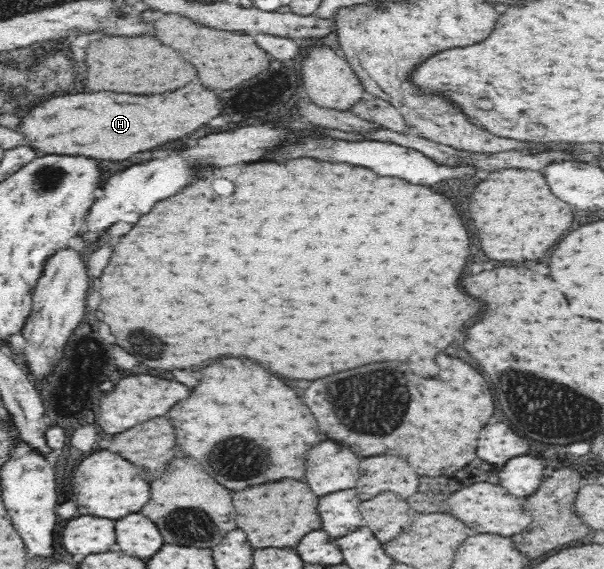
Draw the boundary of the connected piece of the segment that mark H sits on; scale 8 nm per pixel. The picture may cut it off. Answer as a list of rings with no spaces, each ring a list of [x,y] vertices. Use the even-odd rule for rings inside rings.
[[[189,83],[183,89],[163,93],[163,95],[117,95],[111,91],[99,91],[99,93],[79,93],[79,95],[65,95],[45,101],[41,107],[35,107],[27,117],[21,117],[19,131],[31,141],[33,147],[39,147],[41,151],[59,153],[59,155],[81,155],[89,159],[109,159],[109,161],[123,161],[129,159],[133,153],[139,151],[151,151],[159,145],[165,145],[169,141],[181,139],[203,125],[207,125],[211,119],[219,117],[223,113],[223,101],[219,95],[211,89],[207,89],[201,83]]]

